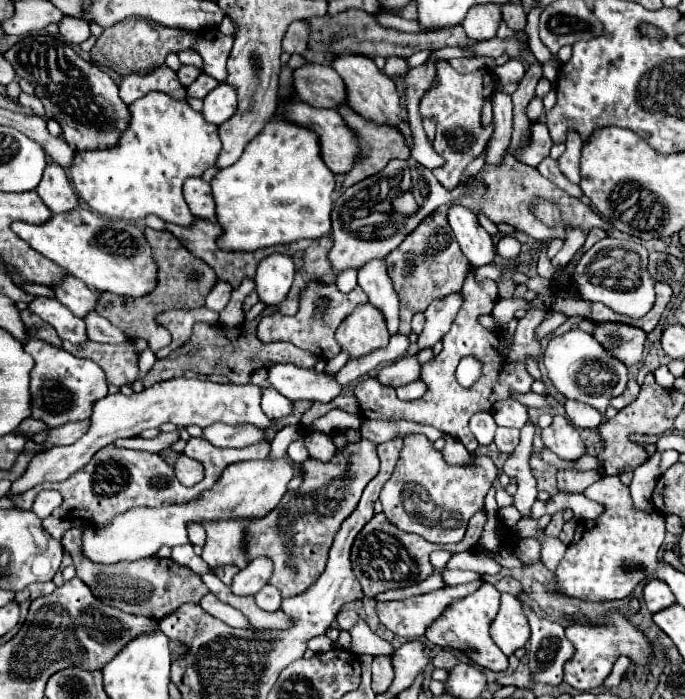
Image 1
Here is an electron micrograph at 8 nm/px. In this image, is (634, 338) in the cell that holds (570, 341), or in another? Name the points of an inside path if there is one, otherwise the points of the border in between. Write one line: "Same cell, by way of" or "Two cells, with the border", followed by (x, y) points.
Two cells, with the border (593, 335), (597, 342), (600, 342), (610, 353), (613, 353), (613, 356), (621, 359), (621, 362), (629, 368)

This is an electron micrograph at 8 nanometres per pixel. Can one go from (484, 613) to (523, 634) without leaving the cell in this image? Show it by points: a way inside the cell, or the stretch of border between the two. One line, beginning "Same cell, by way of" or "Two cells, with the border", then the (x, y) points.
Two cells, with the border (501, 594), (500, 610), (491, 624), (490, 635), (493, 642), (508, 657)

